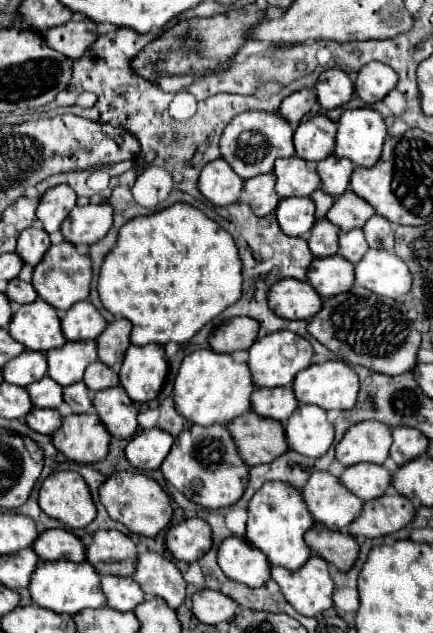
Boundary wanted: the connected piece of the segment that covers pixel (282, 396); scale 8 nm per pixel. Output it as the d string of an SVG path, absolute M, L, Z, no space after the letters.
M280 386L280 388L256 388L252 394L252 410L260 416L274 418L280 422L286 422L296 410L296 396L292 386Z

